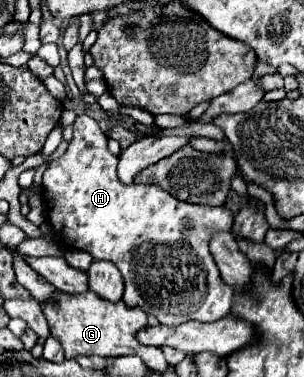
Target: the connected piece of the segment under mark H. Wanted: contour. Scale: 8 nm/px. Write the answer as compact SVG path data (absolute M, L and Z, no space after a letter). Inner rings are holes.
M79 115L73 123L73 139L71 143L67 145L67 151L65 155L61 155L59 159L53 159L49 163L49 167L45 169L43 173L43 191L45 191L45 199L47 199L47 207L49 207L49 223L53 225L53 229L65 239L65 243L69 247L77 247L77 249L85 249L93 255L95 261L99 259L107 259L107 261L113 261L119 271L123 273L123 279L125 279L125 297L123 301L127 305L139 305L145 313L151 313L159 319L161 325L181 325L185 321L203 321L203 323L211 323L211 321L217 321L217 319L223 319L231 313L231 297L233 297L233 289L229 285L223 283L221 275L219 275L219 269L211 257L211 251L209 251L209 235L213 231L231 231L231 225L233 225L233 213L227 209L227 207L205 207L205 205L191 205L191 203L185 203L185 201L177 201L175 197L171 197L167 191L159 189L157 185L137 185L137 183L131 183L131 185L123 185L119 179L117 179L117 163L115 163L115 155L107 149L107 135L101 131L101 127L97 125L95 119L91 119L89 115Z

